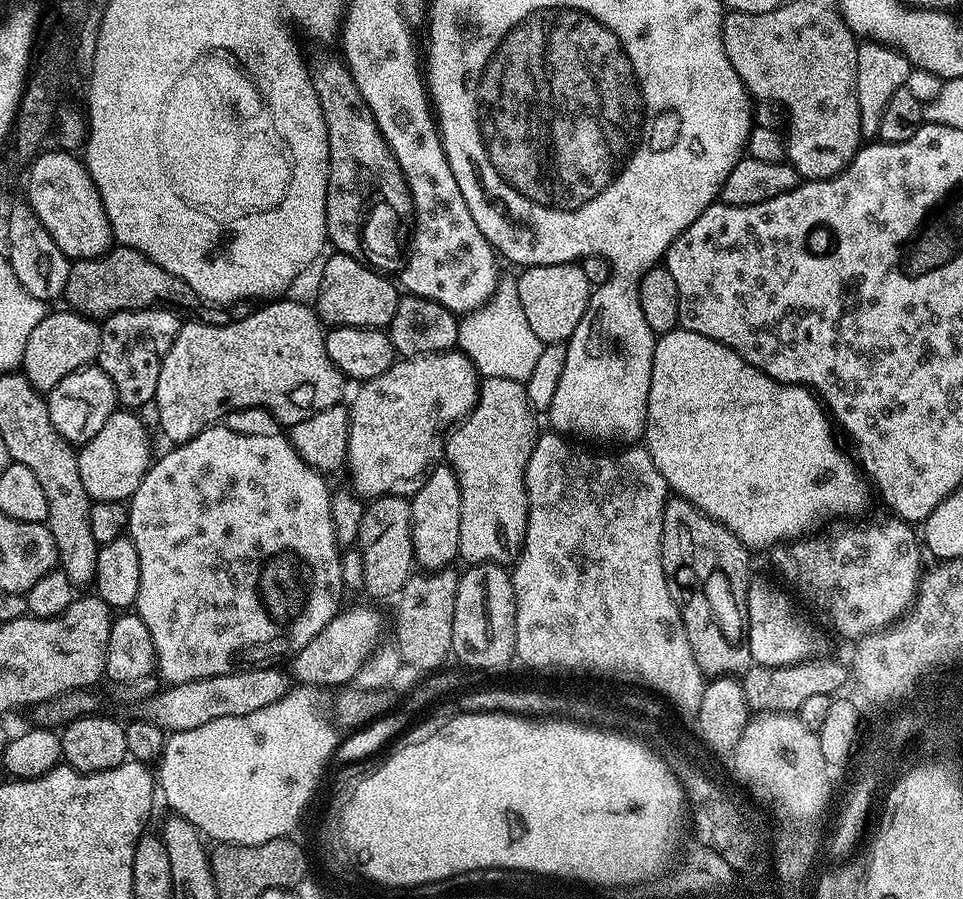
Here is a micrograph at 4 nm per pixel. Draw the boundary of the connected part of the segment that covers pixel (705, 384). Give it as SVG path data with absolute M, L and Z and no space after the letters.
M675 327L657 339L652 355L652 377L650 378L650 394L648 395L648 426L642 437L650 458L668 483L669 489L679 499L689 500L695 508L700 509L712 520L716 520L726 530L730 530L743 543L745 548L765 548L771 550L785 542L799 540L815 533L823 520L836 520L839 516L856 516L868 504L868 488L865 477L858 467L857 461L847 456L840 449L836 436L832 433L833 421L826 411L825 405L818 399L813 389L802 384L780 384L770 378L760 368L746 362L734 350L730 350L722 342L714 342L714 338L706 338L702 334L694 334L682 327Z

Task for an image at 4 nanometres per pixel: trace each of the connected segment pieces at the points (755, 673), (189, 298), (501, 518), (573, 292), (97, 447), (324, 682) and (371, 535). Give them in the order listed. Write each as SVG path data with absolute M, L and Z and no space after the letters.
M820 660L794 664L790 667L762 667L753 664L741 677L749 711L756 714L794 714L813 694L835 695L850 678L849 669L834 661Z
M123 246L109 247L103 256L89 260L73 260L68 266L63 303L79 314L97 322L119 312L137 312L147 308L167 308L184 318L196 318L202 307L200 295L182 278L171 276L162 266L150 262L146 254Z
M490 377L480 381L480 395L476 397L476 404L472 407L472 411L459 421L447 433L446 436L446 464L452 469L452 473L456 476L456 481L460 487L460 555L461 561L467 562L469 565L474 564L499 564L501 566L515 565L516 560L520 556L520 547L524 545L524 535L526 534L526 526L528 525L528 491L524 485L526 478L526 466L530 462L530 454L536 445L538 429L536 429L536 416L532 403L528 401L527 387L521 381L511 380L510 378Z
M569 262L566 264L538 264L523 269L524 273L516 276L519 301L522 311L526 314L526 322L531 330L538 336L542 344L563 344L568 341L578 330L578 322L586 314L588 299L592 296L593 285L589 284L586 274L582 274L579 263Z
M117 410L106 418L102 430L94 434L82 445L78 452L78 474L82 474L82 486L86 486L89 500L119 500L127 502L132 499L134 490L142 482L154 459L152 448L148 445L148 432L132 410Z
M348 608L345 612L344 609L337 611L332 621L322 626L322 630L318 630L318 634L314 634L314 638L310 638L310 642L306 642L306 646L302 646L302 650L291 657L291 679L300 686L317 684L320 688L333 687L332 689L355 681L361 665L377 645L376 638L379 630L380 624L376 614L368 608Z
M382 496L369 504L363 509L355 541L360 546L360 572L364 575L364 588L372 596L395 597L414 572L412 506L402 496Z

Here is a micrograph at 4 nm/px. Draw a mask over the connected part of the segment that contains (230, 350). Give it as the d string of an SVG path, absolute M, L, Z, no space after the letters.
M276 298L271 302L265 303L257 312L252 312L249 316L244 316L241 320L236 318L229 319L227 324L210 324L207 322L184 322L181 323L178 334L174 338L174 342L170 346L170 350L166 354L166 358L162 362L162 374L158 374L158 390L154 401L154 409L156 408L156 416L160 419L160 428L164 431L164 436L173 445L185 444L190 438L194 438L203 428L211 428L223 418L227 412L232 412L235 408L256 408L261 404L278 423L283 426L291 426L302 422L306 418L310 418L314 414L318 414L322 410L326 410L330 406L341 403L340 395L344 392L344 384L346 385L346 377L344 373L338 370L338 366L334 366L334 362L330 362L330 354L326 354L326 342L324 341L325 329L322 327L322 321L316 314L315 307L299 304L296 300L288 300L289 298Z

